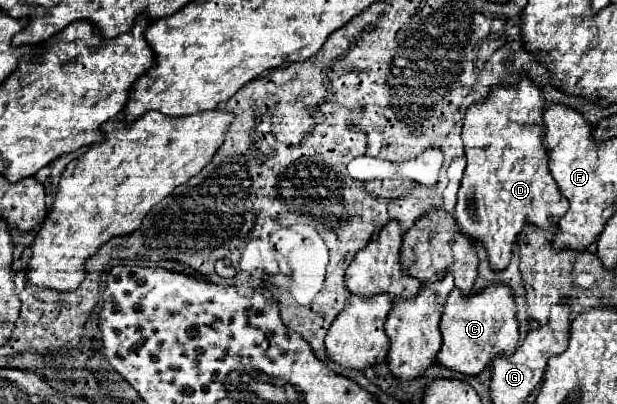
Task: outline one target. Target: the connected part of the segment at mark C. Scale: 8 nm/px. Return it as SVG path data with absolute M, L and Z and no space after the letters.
M489 285L477 295L463 297L459 289L453 289L447 297L441 317L443 347L437 353L437 363L463 373L479 375L499 355L511 355L519 347L519 329L515 319L515 297L505 285Z

